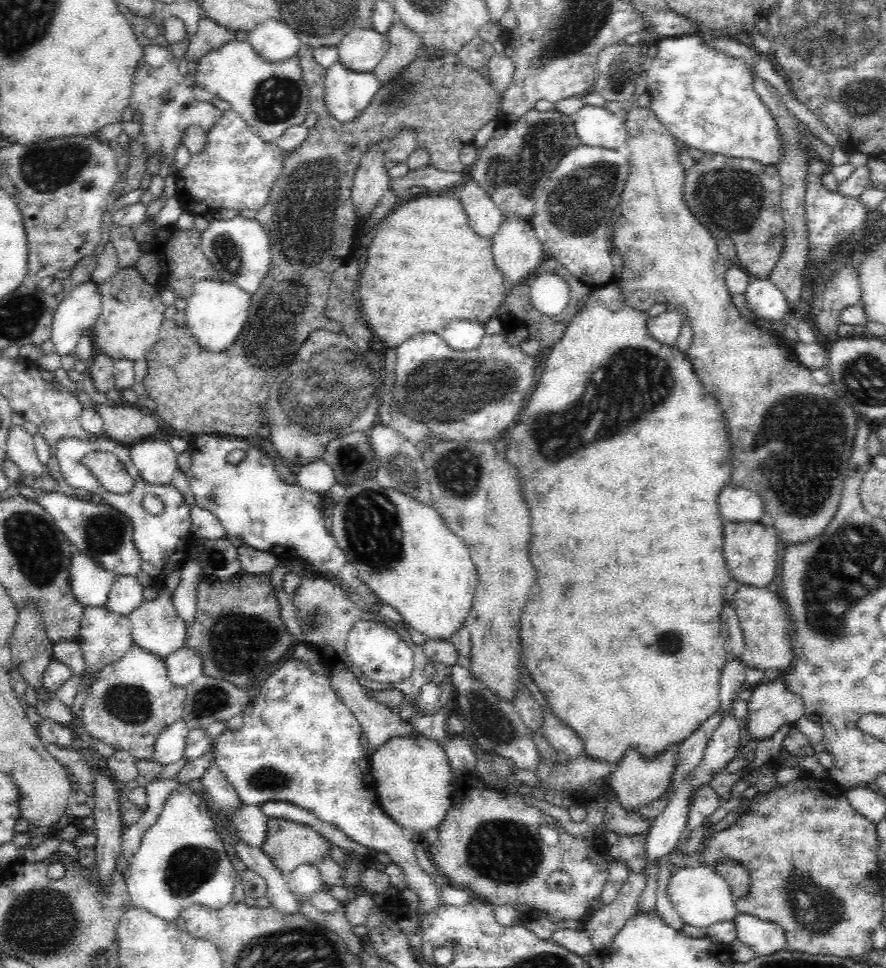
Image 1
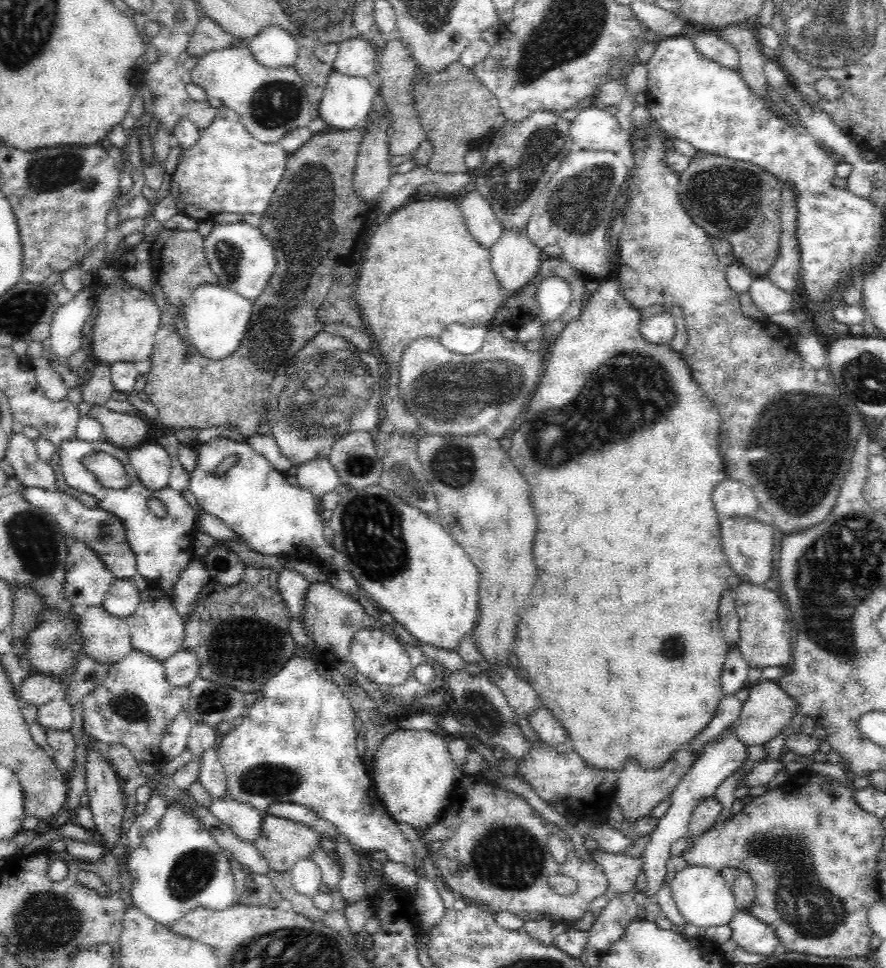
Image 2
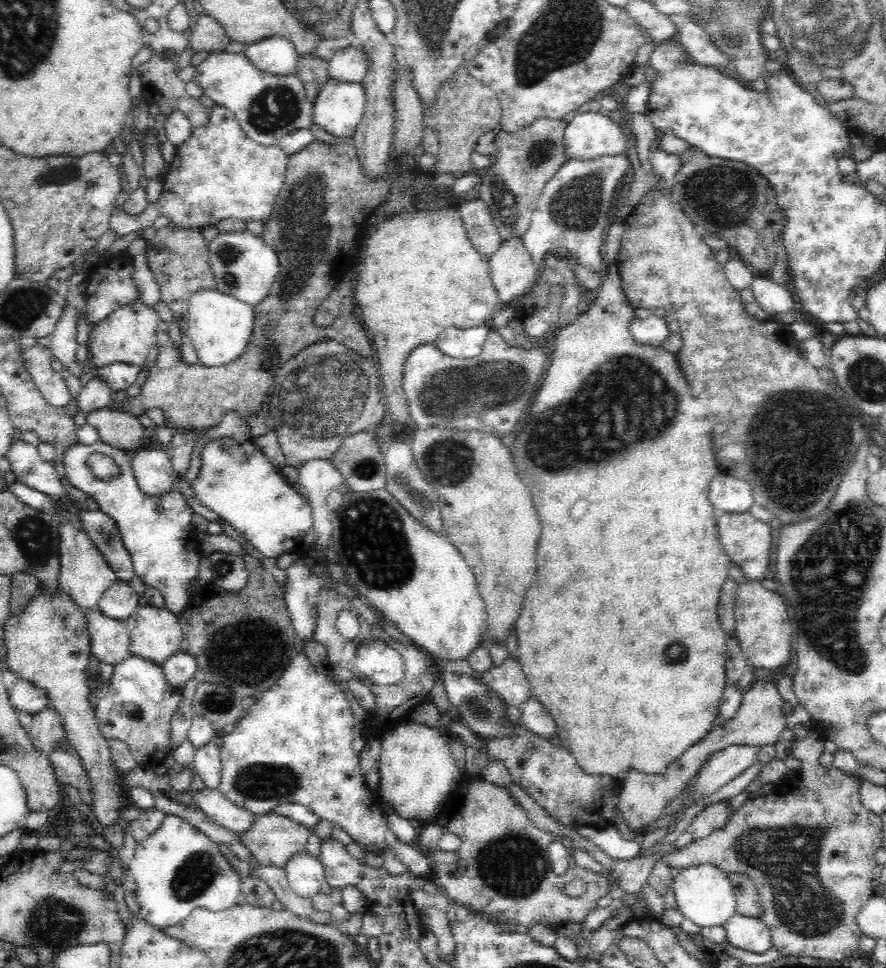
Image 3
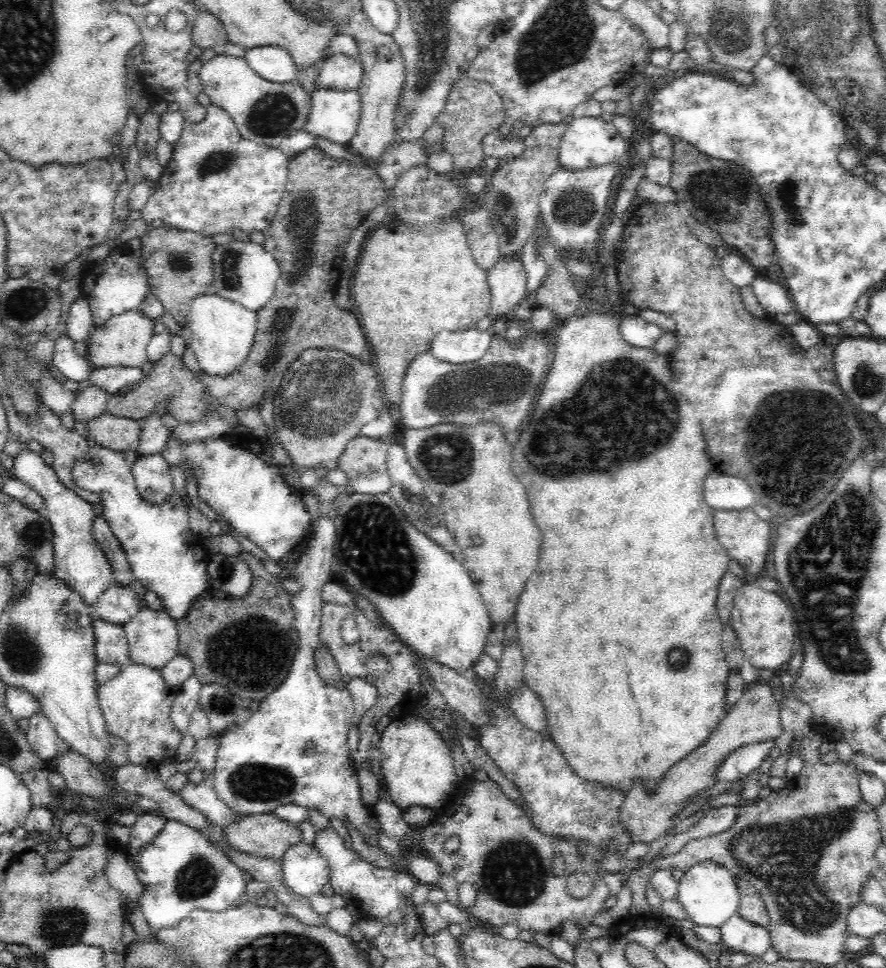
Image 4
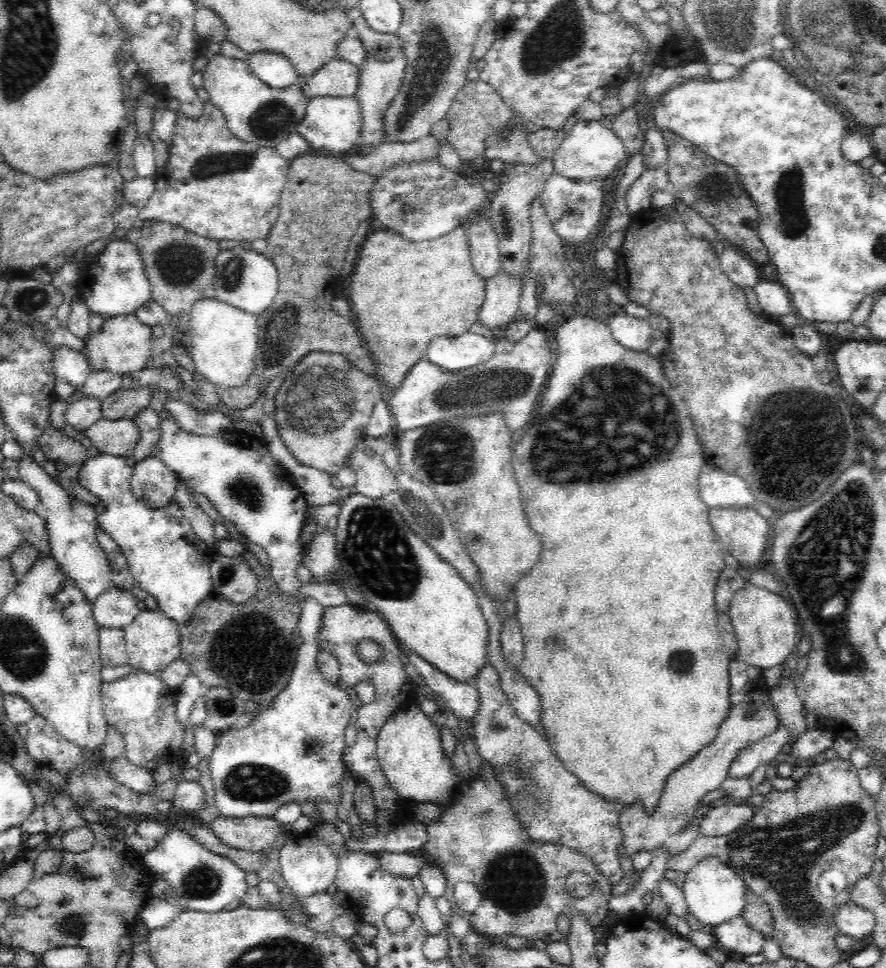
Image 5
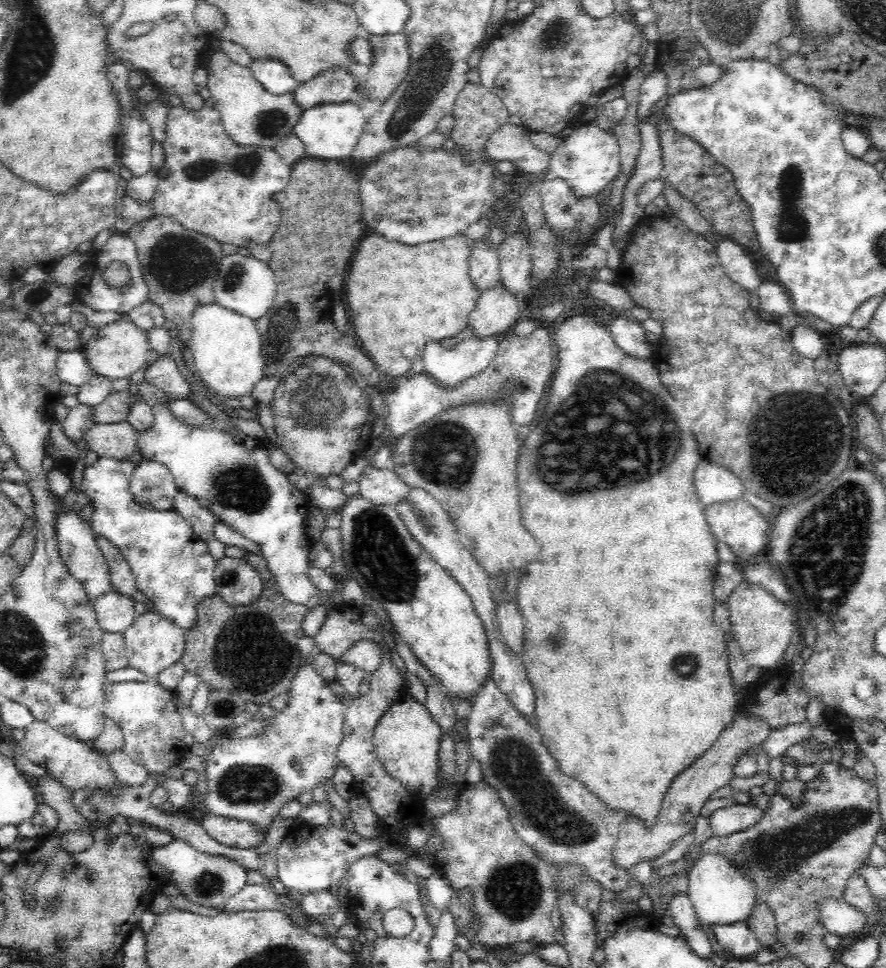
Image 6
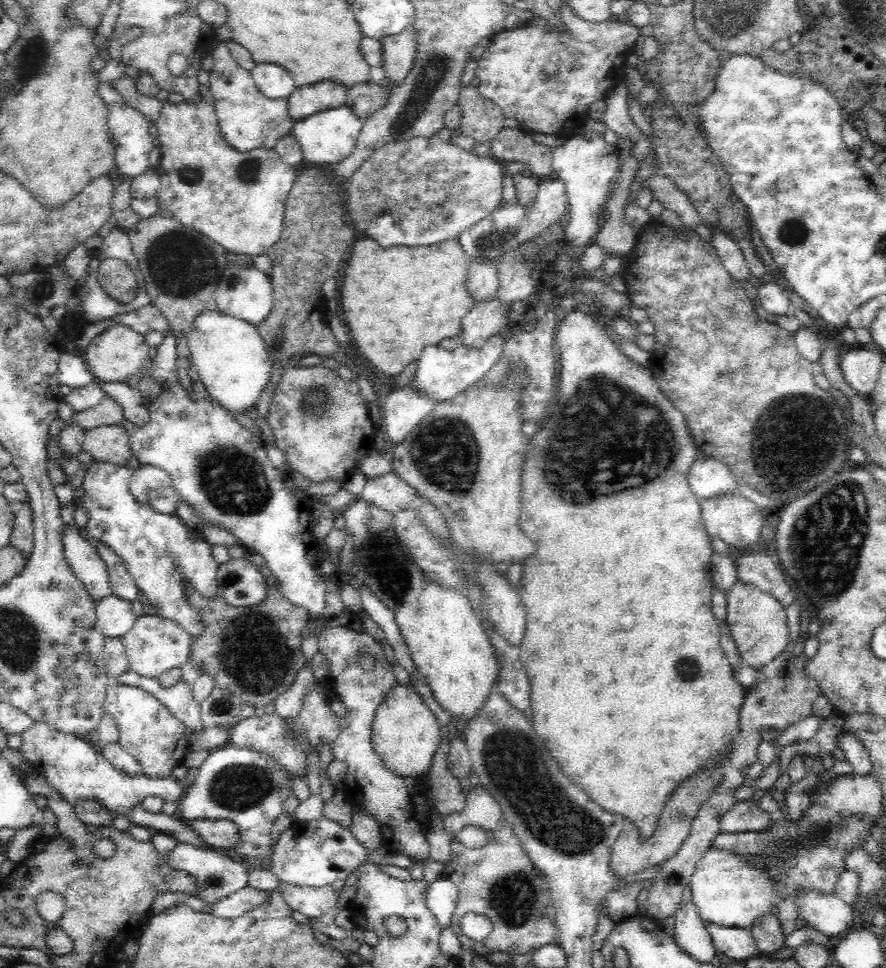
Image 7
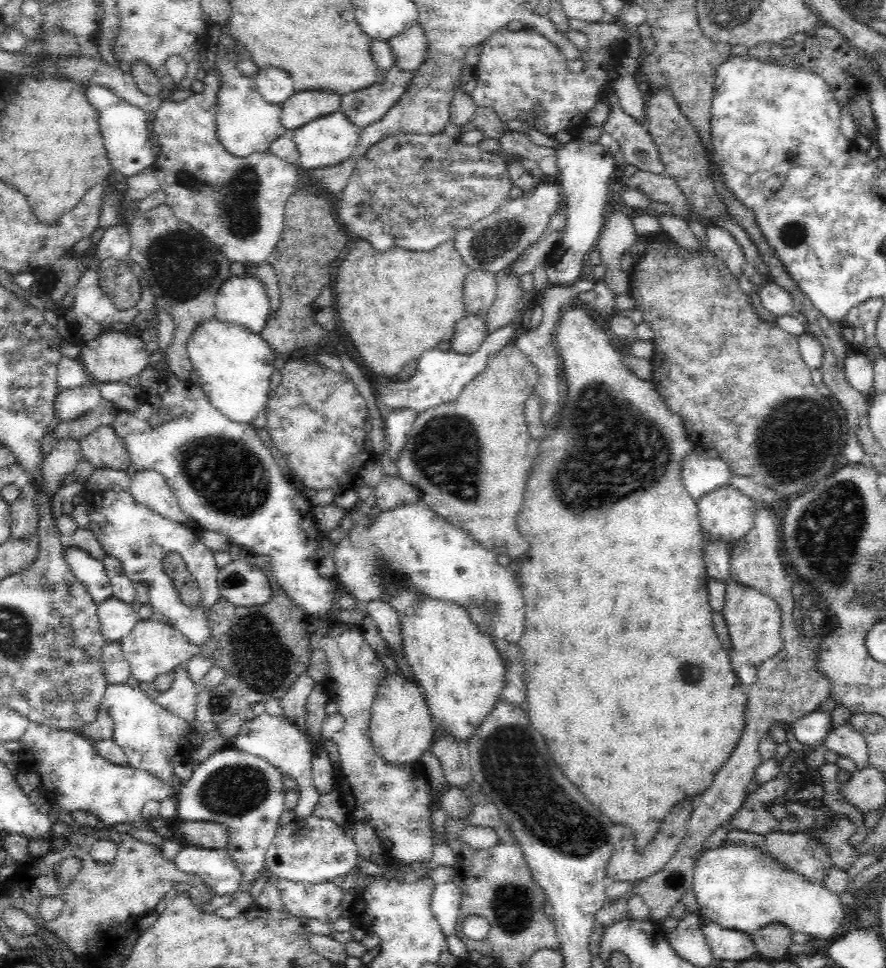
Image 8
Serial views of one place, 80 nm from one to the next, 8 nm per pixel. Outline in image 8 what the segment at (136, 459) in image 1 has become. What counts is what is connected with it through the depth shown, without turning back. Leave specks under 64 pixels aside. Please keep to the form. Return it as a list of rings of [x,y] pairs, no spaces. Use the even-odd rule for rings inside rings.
[[[141,469],[134,473],[131,476],[129,492],[134,501],[160,516],[172,522],[186,523],[185,512],[180,508],[166,477],[157,470]]]

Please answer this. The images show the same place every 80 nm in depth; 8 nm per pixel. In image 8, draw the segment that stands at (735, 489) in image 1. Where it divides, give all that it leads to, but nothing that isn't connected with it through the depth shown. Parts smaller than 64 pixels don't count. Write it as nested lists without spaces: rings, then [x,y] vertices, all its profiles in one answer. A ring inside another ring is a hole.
[[[692,451],[682,463],[684,486],[696,501],[730,485],[732,477],[729,466],[718,456],[704,458]]]

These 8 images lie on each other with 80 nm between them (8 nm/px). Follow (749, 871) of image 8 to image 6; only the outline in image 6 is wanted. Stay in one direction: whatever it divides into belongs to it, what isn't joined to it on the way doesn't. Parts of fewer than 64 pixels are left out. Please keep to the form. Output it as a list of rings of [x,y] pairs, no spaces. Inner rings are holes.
[[[714,853],[705,854],[688,872],[687,897],[692,901],[696,917],[709,925],[732,924],[746,920],[758,898],[752,881],[726,857]],[[828,899],[821,904],[821,922],[832,934],[841,936],[861,936],[866,932],[867,914],[848,904],[844,899]]]

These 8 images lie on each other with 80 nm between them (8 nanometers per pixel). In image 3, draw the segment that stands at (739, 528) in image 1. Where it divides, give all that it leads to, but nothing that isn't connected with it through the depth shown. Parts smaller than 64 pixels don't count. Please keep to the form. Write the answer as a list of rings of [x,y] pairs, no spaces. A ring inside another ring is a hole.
[[[750,512],[744,514],[723,514],[717,518],[718,534],[722,548],[730,559],[731,566],[740,568],[746,581],[760,581],[768,574],[770,541],[774,536],[774,524],[756,519]]]

